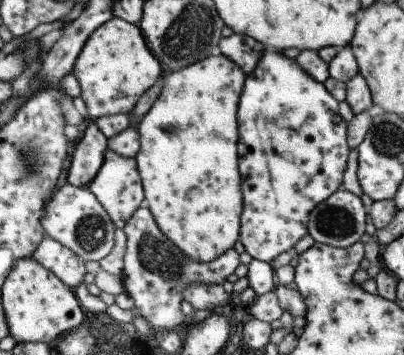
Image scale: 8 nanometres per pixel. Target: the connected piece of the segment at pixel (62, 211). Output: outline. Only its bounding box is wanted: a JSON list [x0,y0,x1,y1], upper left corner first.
[43,183,117,262]

